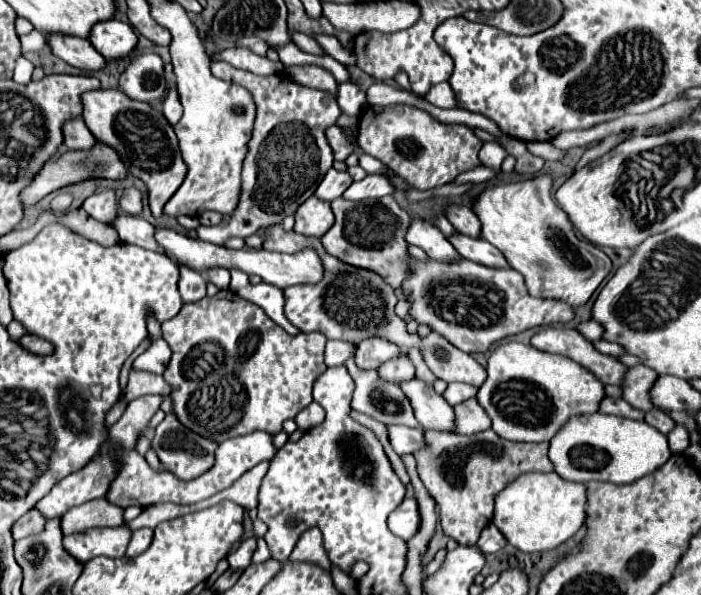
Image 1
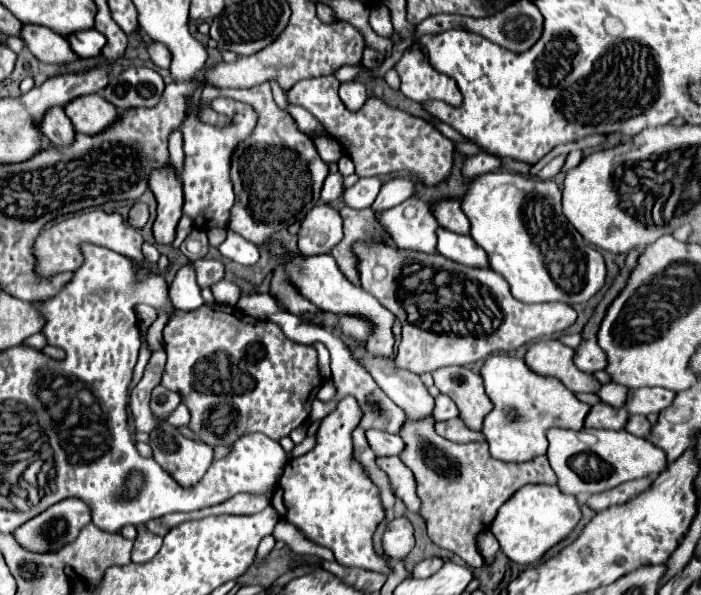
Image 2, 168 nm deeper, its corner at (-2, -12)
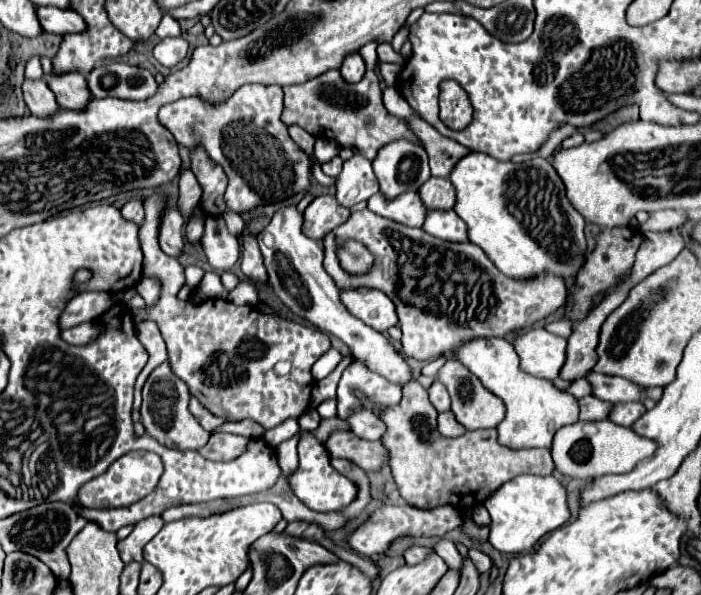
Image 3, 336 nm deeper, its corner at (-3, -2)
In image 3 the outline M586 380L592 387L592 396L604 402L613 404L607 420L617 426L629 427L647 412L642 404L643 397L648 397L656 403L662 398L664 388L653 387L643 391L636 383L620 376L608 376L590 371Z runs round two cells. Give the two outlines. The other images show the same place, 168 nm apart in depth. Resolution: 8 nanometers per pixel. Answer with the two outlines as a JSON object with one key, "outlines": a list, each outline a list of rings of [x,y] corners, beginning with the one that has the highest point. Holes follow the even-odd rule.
{"outlines":[[[[590,371],[586,380],[592,387],[592,396],[613,405],[621,402],[638,402],[648,397],[656,403],[662,398],[664,388],[653,387],[643,391],[636,383],[620,376],[608,376],[599,372]]],[[[642,400],[638,402],[621,402],[613,405],[607,420],[617,424],[617,426],[629,427],[646,412]]]]}

